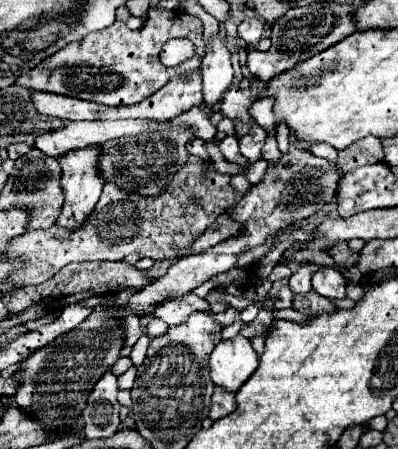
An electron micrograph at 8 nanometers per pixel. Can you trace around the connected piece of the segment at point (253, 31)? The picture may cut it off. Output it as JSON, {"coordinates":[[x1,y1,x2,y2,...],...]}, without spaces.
{"coordinates":[[251,18,251,20,243,20,237,30,239,30,239,38,245,40,249,46,253,46,261,40,263,28,265,28,265,24,259,18]]}

